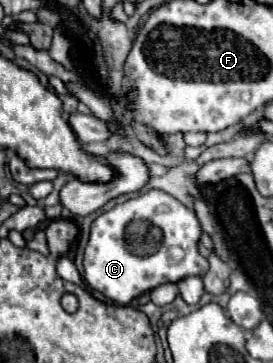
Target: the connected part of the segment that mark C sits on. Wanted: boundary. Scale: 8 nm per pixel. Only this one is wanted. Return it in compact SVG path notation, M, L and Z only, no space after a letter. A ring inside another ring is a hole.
M150 189L94 219L82 261L84 281L114 303L128 305L132 299L158 285L178 283L188 275L202 277L208 271L208 259L198 253L196 243L200 235L202 227L194 211L184 207L172 195ZM144 221L152 231L162 231L158 247L156 233L144 233Z

